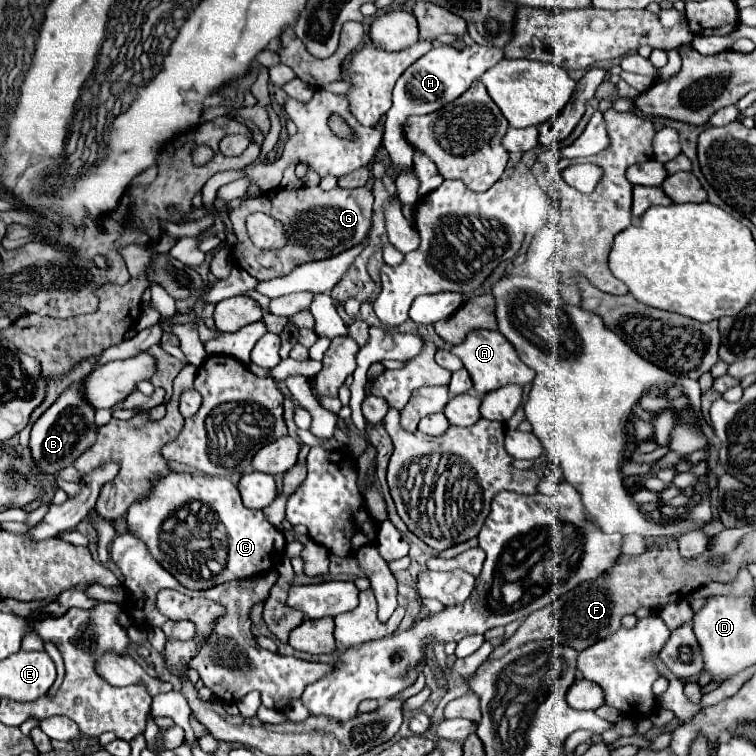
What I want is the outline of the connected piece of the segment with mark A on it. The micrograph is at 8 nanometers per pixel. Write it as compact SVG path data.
M473 331L467 335L467 339L461 343L461 345L455 345L451 349L453 355L457 355L465 369L469 371L471 375L471 381L473 381L473 389L479 393L479 395L485 395L485 393L491 393L499 387L505 387L505 385L527 385L533 381L535 373L533 369L529 369L525 363L521 363L521 359L517 357L513 345L509 345L505 341L505 337L501 337L499 331Z

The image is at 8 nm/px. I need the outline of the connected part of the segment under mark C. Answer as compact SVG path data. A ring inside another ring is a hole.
M169 473L167 477L155 479L147 497L135 501L129 507L127 527L149 545L153 557L157 557L157 561L161 561L161 565L165 565L165 569L169 569L173 577L187 589L209 589L225 581L247 579L253 575L267 573L279 563L285 551L283 533L265 519L263 511L247 509L241 503L237 487L225 477L207 477L197 473Z

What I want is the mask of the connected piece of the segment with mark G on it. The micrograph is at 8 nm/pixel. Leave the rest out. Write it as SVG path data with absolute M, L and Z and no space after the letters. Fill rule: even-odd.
M277 187L277 189L265 191L257 199L243 201L237 209L229 213L233 231L237 235L237 251L233 253L237 259L237 265L243 267L257 281L265 281L277 275L287 275L297 265L303 265L307 261L335 257L365 241L371 229L371 205L373 205L373 193L367 187L357 187L357 189L335 187L331 191L323 191L321 187L301 187L295 191ZM257 211L263 211L265 215L281 221L287 233L285 247L275 251L261 251L251 243L245 229L245 219L249 213L257 213Z

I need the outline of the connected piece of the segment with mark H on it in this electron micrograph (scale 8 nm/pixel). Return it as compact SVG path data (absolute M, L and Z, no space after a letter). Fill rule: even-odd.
M439 45L425 53L419 61L415 61L407 71L399 77L393 89L393 107L387 111L385 119L385 137L383 137L383 147L389 151L391 157L391 171L393 175L401 175L413 167L413 149L411 147L401 147L403 133L401 125L405 123L405 117L409 115L425 115L441 109L449 101L457 99L463 95L473 81L481 79L481 75L497 65L503 59L503 49L497 47L485 47L485 45L471 45L463 49L455 49L451 45Z

